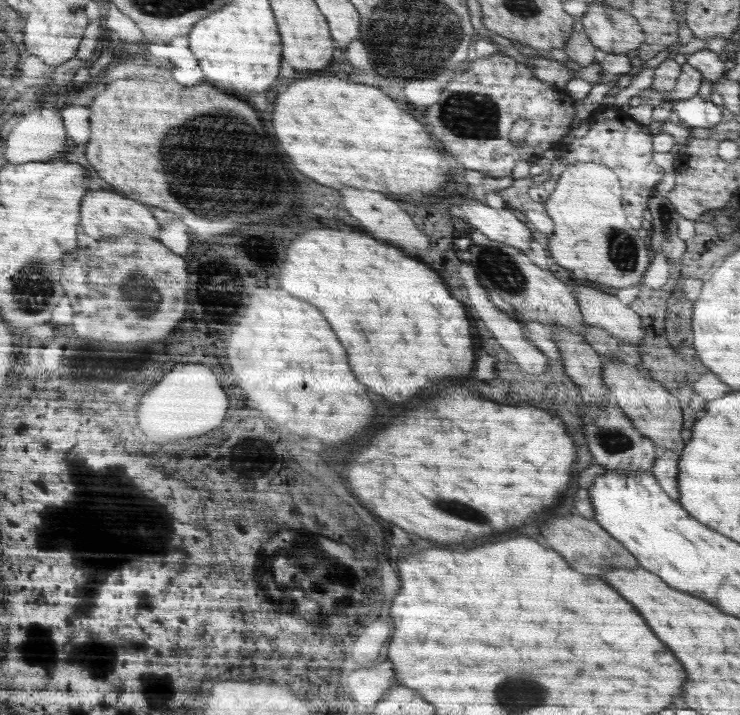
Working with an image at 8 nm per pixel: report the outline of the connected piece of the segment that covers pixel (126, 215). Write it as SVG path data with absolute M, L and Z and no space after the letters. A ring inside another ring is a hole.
M93 189L85 198L82 211L83 231L97 241L110 236L127 234L127 232L137 232L137 234L145 234L158 239L160 226L154 220L152 212L144 206L144 203L138 204L138 202L134 202L134 199L130 200L130 197L124 198L116 190Z

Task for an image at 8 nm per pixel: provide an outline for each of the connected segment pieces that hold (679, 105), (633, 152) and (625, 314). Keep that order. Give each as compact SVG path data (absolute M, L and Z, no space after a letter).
M696 95L675 101L673 119L685 127L705 128L716 126L722 120L722 110L710 99Z
M603 106L592 112L592 125L585 136L563 147L565 151L559 158L562 166L574 163L594 162L611 168L622 182L622 200L627 220L631 227L642 228L642 214L648 206L648 192L653 195L656 184L660 182L664 170L652 162L652 134L648 126L640 126L627 113L615 106Z
M579 277L571 282L579 285L574 292L579 300L584 323L607 330L608 334L626 344L639 344L645 337L641 318L618 297L582 286Z

